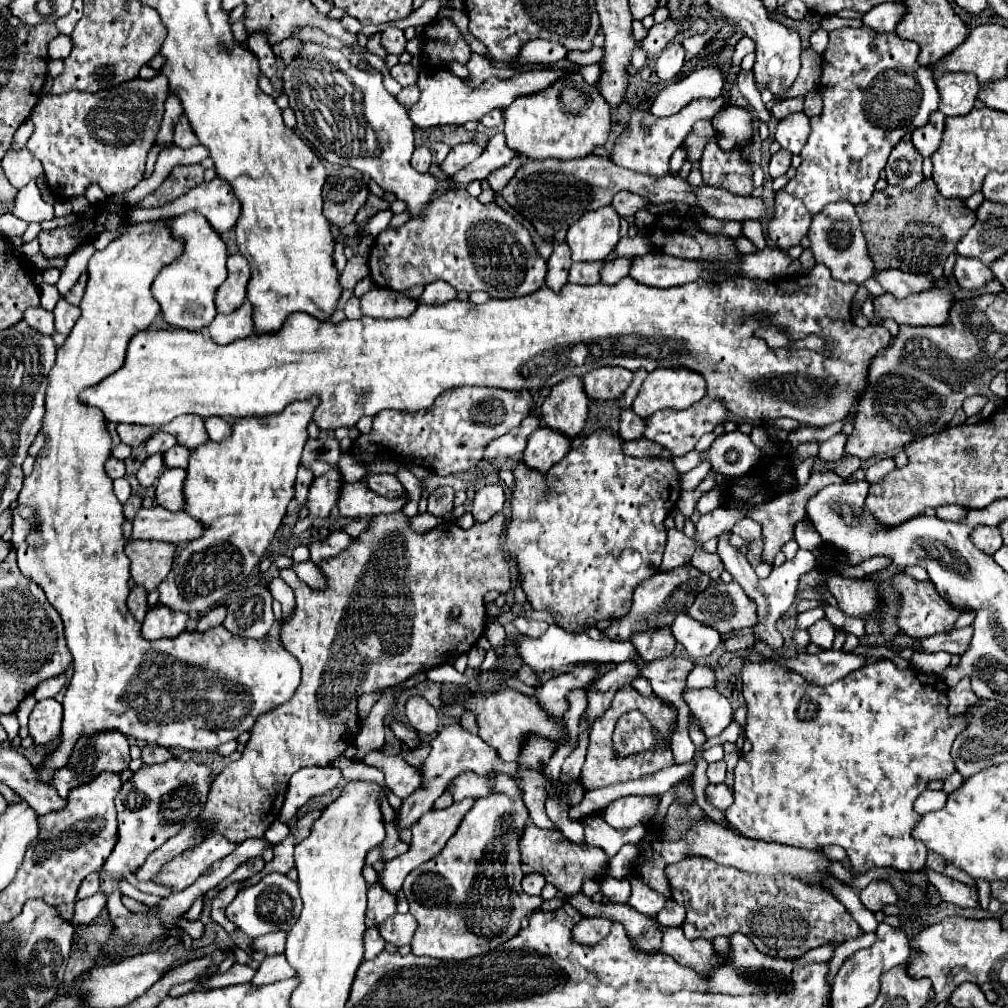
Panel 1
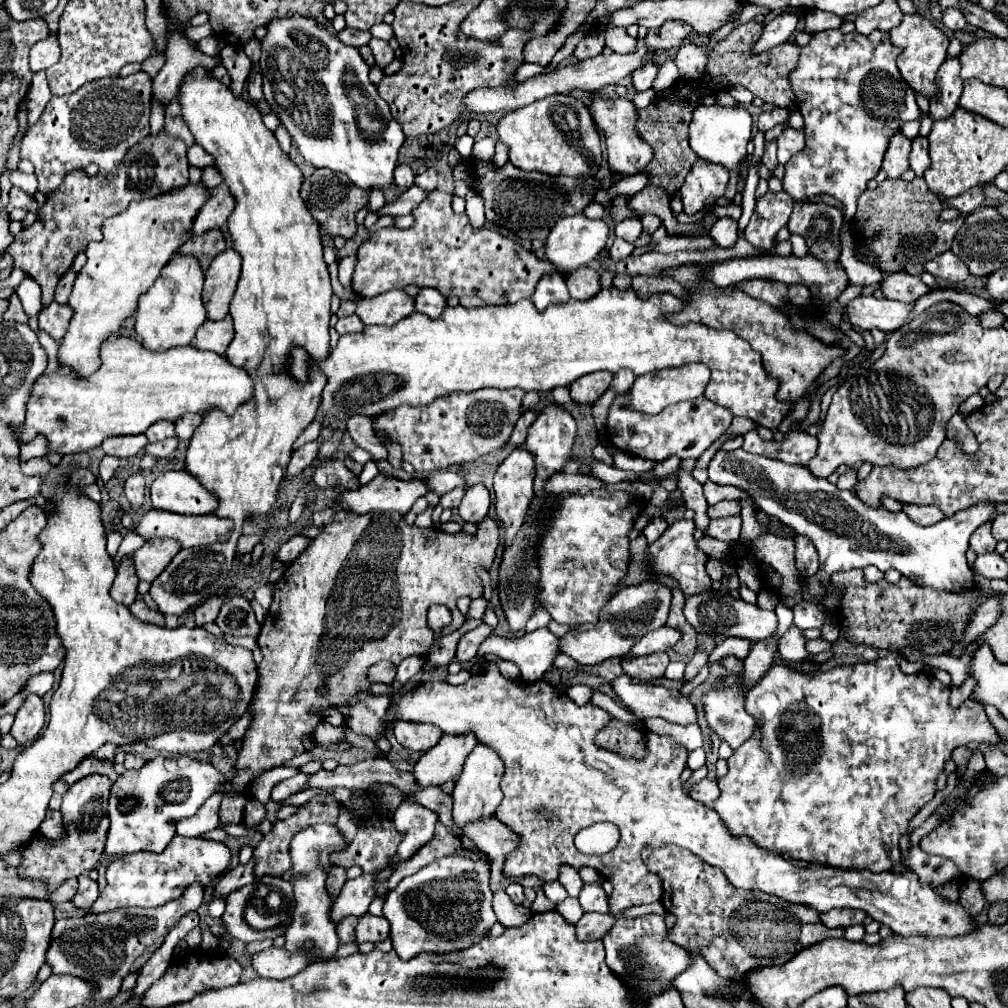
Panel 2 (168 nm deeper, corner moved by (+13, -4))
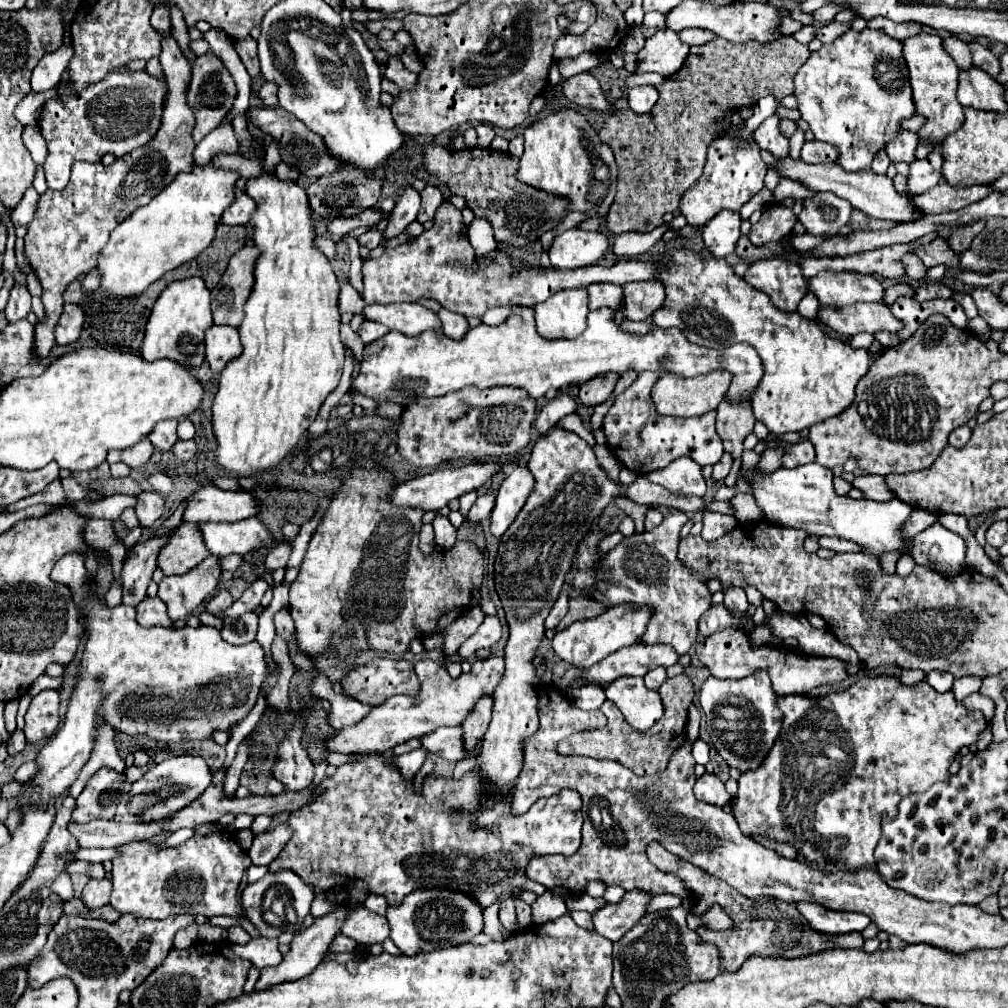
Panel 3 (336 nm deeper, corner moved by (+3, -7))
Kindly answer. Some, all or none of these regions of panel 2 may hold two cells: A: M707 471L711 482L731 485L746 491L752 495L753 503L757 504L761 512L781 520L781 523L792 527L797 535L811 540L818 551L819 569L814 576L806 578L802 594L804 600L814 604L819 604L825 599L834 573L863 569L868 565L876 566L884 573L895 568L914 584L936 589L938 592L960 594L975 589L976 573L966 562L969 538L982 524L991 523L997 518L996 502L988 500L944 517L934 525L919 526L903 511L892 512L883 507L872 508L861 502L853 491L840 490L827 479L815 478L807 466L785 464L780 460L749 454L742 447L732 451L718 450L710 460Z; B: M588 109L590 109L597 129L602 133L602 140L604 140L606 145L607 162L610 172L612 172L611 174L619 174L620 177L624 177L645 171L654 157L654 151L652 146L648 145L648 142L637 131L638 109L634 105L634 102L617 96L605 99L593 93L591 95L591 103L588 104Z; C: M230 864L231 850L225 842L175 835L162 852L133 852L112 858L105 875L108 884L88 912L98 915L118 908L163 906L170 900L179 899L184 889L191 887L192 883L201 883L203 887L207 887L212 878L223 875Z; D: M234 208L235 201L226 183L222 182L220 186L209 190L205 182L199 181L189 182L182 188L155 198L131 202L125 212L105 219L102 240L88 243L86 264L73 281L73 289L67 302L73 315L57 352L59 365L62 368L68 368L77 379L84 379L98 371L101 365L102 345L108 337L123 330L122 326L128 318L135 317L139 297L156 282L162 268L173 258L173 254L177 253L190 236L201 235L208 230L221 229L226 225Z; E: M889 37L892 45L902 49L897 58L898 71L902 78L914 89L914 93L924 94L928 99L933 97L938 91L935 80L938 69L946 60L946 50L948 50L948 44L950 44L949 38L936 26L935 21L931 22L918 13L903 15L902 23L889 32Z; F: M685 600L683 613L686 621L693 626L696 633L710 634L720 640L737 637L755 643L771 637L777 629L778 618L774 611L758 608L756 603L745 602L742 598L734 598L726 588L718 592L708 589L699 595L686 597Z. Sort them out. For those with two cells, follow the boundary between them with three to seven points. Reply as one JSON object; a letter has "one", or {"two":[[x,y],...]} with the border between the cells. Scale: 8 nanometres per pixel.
{"A":"one","B":"one","C":"one","D":{"two":[[209,190],[207,197],[193,216],[190,226],[184,235],[186,239]]},"E":"one","F":"one"}

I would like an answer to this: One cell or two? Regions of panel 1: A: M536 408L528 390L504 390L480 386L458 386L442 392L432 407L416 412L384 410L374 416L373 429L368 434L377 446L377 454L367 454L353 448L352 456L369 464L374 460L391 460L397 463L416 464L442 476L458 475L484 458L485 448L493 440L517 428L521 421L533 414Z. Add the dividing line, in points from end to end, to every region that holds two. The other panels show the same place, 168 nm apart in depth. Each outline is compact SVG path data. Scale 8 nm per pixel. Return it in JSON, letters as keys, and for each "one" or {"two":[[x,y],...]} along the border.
{"A":"one"}

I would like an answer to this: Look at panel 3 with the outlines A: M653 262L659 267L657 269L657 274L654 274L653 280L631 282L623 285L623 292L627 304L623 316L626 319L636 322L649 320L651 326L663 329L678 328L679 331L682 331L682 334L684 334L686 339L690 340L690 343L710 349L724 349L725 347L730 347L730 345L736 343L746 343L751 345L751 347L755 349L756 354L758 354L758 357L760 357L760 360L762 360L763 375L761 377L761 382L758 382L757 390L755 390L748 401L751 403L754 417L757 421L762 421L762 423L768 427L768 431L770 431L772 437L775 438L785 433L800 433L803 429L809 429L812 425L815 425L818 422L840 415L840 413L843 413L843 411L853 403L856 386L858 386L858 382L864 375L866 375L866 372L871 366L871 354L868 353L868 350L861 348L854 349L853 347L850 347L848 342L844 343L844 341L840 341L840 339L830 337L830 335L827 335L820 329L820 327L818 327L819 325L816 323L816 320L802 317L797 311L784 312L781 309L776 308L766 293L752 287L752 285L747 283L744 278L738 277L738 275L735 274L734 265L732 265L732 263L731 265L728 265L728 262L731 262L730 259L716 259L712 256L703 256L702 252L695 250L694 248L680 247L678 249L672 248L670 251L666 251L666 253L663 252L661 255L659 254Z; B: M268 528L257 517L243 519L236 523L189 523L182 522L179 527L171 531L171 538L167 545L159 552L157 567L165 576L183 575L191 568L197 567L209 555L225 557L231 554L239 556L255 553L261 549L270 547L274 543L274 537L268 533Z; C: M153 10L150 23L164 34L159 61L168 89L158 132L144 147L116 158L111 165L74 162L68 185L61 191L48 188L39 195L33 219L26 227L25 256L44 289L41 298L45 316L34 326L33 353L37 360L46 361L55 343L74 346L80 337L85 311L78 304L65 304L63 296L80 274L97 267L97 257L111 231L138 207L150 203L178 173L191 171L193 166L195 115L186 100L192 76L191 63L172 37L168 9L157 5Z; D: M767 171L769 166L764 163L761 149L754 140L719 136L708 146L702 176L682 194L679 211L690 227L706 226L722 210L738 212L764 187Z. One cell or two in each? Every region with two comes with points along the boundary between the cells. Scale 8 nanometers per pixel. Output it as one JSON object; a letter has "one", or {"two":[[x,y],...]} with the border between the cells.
{"A":{"two":[[653,280],[658,280],[663,285],[664,296],[661,303],[649,315],[649,319]]},"B":{"two":[[200,524],[199,529],[203,542],[210,554]]},"C":{"two":[[65,304],[53,328],[55,342]]},"D":"one"}

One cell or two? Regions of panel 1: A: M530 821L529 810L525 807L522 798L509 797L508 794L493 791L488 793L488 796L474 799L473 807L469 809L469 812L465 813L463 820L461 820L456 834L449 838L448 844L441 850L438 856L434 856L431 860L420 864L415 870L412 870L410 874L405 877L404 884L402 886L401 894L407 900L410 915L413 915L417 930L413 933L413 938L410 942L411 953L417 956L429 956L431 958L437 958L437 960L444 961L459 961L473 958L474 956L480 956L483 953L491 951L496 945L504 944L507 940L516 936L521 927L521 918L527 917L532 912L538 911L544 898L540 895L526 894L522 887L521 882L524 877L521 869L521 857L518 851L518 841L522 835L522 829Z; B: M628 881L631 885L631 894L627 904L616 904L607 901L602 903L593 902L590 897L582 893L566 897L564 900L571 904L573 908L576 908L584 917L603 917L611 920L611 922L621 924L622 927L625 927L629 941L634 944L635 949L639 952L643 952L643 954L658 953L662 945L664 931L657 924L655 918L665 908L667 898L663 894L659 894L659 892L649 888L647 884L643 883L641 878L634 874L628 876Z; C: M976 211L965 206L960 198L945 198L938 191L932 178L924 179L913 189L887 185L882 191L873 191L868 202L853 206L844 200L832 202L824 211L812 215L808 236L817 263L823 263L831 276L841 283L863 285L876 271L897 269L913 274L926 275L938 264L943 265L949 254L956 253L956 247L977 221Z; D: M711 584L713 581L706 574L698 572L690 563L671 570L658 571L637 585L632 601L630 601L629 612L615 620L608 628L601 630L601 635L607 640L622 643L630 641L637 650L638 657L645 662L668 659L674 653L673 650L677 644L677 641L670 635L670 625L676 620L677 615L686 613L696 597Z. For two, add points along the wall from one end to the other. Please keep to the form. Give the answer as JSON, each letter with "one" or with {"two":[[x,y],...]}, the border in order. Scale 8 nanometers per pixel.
{"A":"one","B":{"two":[[627,903],[641,913],[654,918]]},"C":{"two":[[856,206],[856,216],[865,240],[868,256],[872,261],[875,271]]},"D":{"two":[[669,627],[666,626],[662,629],[636,633],[631,640]]}}

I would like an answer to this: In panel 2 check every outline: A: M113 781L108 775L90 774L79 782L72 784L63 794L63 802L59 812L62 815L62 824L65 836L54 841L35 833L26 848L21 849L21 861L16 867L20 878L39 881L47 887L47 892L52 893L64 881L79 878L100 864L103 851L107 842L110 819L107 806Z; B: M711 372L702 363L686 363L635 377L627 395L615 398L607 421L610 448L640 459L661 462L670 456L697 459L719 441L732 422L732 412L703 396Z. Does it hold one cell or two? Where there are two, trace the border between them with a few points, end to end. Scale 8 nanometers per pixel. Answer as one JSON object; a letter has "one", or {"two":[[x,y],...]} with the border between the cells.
{"A":"one","B":{"two":[[627,395],[632,409],[650,414],[658,413],[672,403],[702,395]]}}

